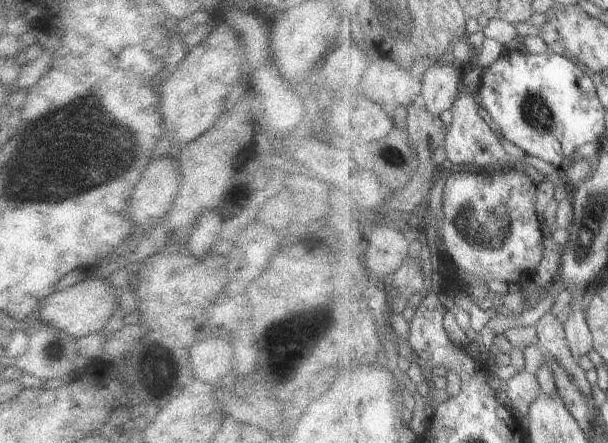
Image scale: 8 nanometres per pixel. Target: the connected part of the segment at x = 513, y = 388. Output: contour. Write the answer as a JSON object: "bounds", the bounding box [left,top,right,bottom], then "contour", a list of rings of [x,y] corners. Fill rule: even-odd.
{"bounds":[505,371,543,415],"contour":[[[526,371],[517,372],[505,385],[509,404],[524,415],[531,409],[531,403],[543,393],[539,377]]]}

